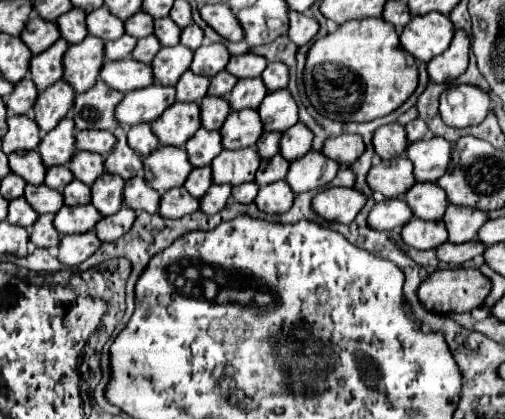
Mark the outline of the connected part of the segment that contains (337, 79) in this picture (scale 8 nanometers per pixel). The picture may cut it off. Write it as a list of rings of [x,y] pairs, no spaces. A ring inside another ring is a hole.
[[[381,18],[349,20],[335,32],[319,38],[305,66],[305,92],[313,108],[337,122],[369,122],[397,110],[417,88],[417,62],[401,48],[399,34]]]

